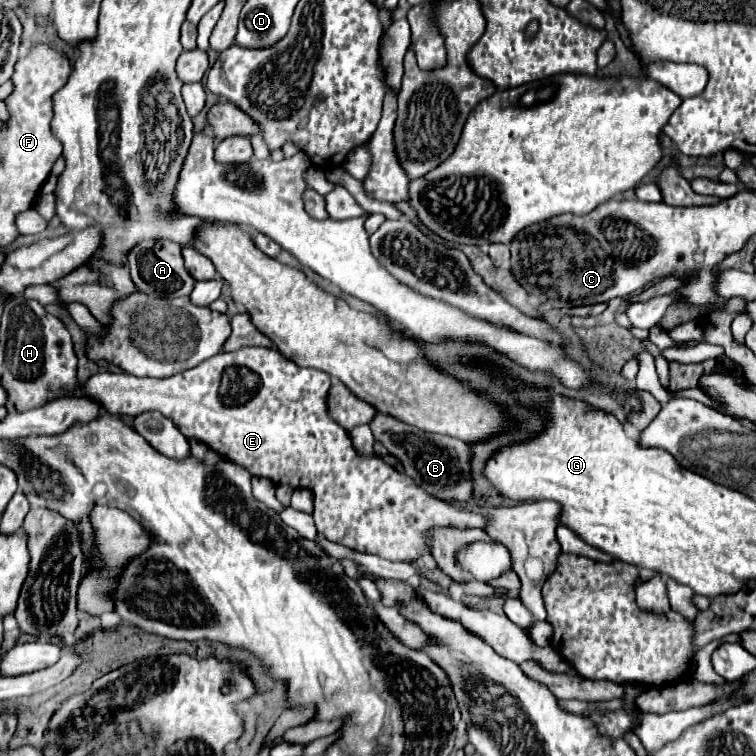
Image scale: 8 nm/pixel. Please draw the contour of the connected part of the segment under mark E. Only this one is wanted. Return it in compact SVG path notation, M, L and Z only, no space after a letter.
M251 346L251 348L241 348L237 352L221 352L219 356L213 356L211 360L205 360L203 364L199 364L199 366L195 366L191 370L185 370L181 374L169 376L169 378L137 378L137 376L131 376L127 372L121 372L121 374L109 374L109 372L95 374L95 376L91 376L91 380L85 386L81 386L81 392L85 396L97 400L101 404L101 408L107 410L109 414L139 416L143 412L157 410L163 416L167 416L177 426L177 430L181 434L185 434L185 438L195 438L195 440L203 442L211 450L219 452L223 458L227 458L227 460L243 466L245 470L249 470L253 476L265 476L265 478L273 480L275 484L291 484L293 488L309 488L314 496L312 516L315 526L317 526L317 532L323 534L325 538L329 538L331 542L339 542L339 544L343 544L347 548L353 548L353 550L359 550L359 552L367 552L367 554L377 554L377 556L393 560L393 562L411 562L411 560L419 560L421 552L427 550L427 546L425 546L425 532L429 528L433 528L433 526L457 526L457 528L475 526L475 528L483 528L483 518L481 516L475 516L471 512L459 512L451 504L447 504L443 500L437 500L435 496L431 496L423 488L419 488L409 476L405 476L405 474L397 472L395 468L391 468L389 464L385 464L379 456L361 456L359 452L355 452L353 446L351 446L349 434L327 416L325 398L327 398L329 386L331 386L331 378L325 372L319 372L315 368L301 368L295 362L291 362L289 358L285 358L275 348L253 348Z

